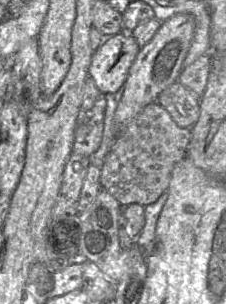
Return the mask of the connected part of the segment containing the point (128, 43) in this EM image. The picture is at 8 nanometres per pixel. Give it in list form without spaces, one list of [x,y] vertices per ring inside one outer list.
[[[128,31],[105,38],[93,52],[89,77],[104,94],[121,92],[140,49]]]

